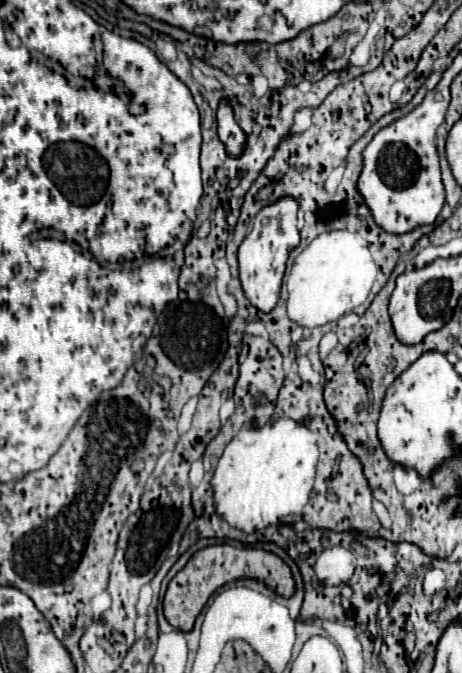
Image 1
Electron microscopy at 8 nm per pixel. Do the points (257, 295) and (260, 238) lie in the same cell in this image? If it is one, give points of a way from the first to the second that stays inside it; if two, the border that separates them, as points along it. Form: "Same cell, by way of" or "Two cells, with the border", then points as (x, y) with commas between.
Same cell, by way of (262, 266)

